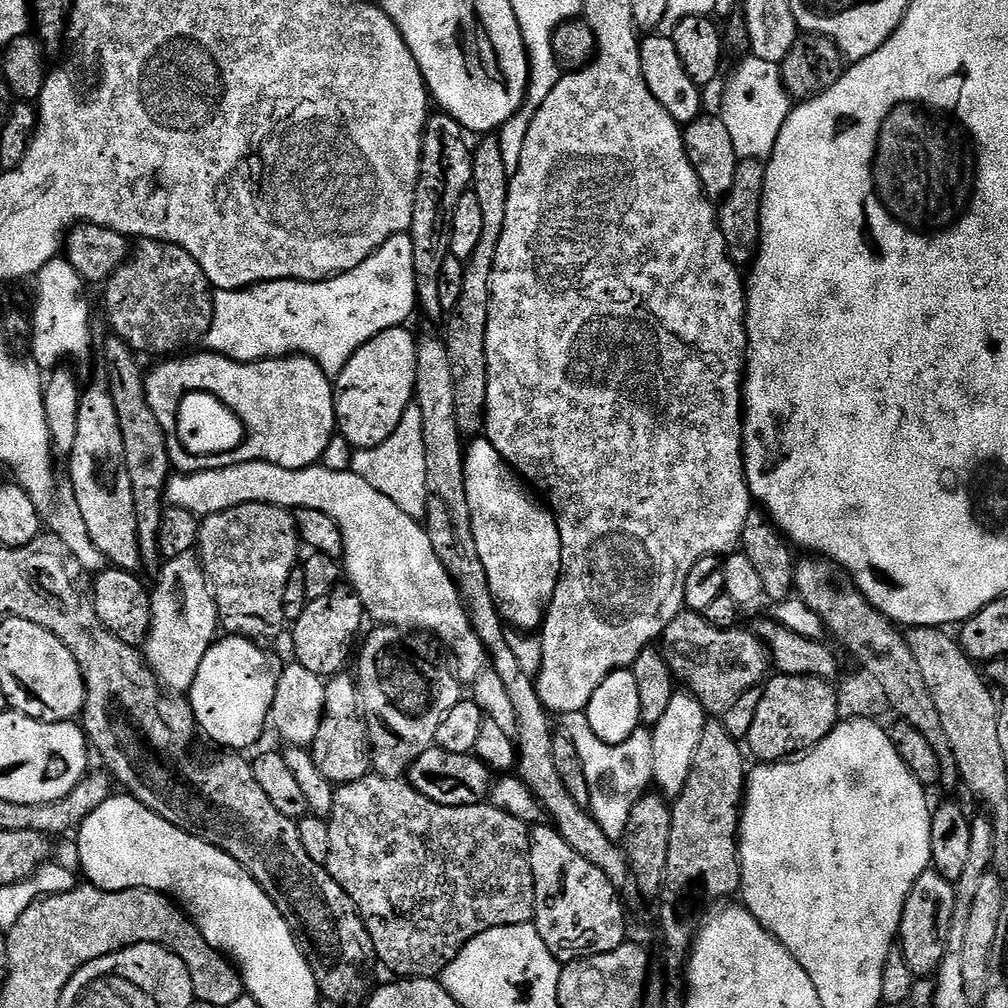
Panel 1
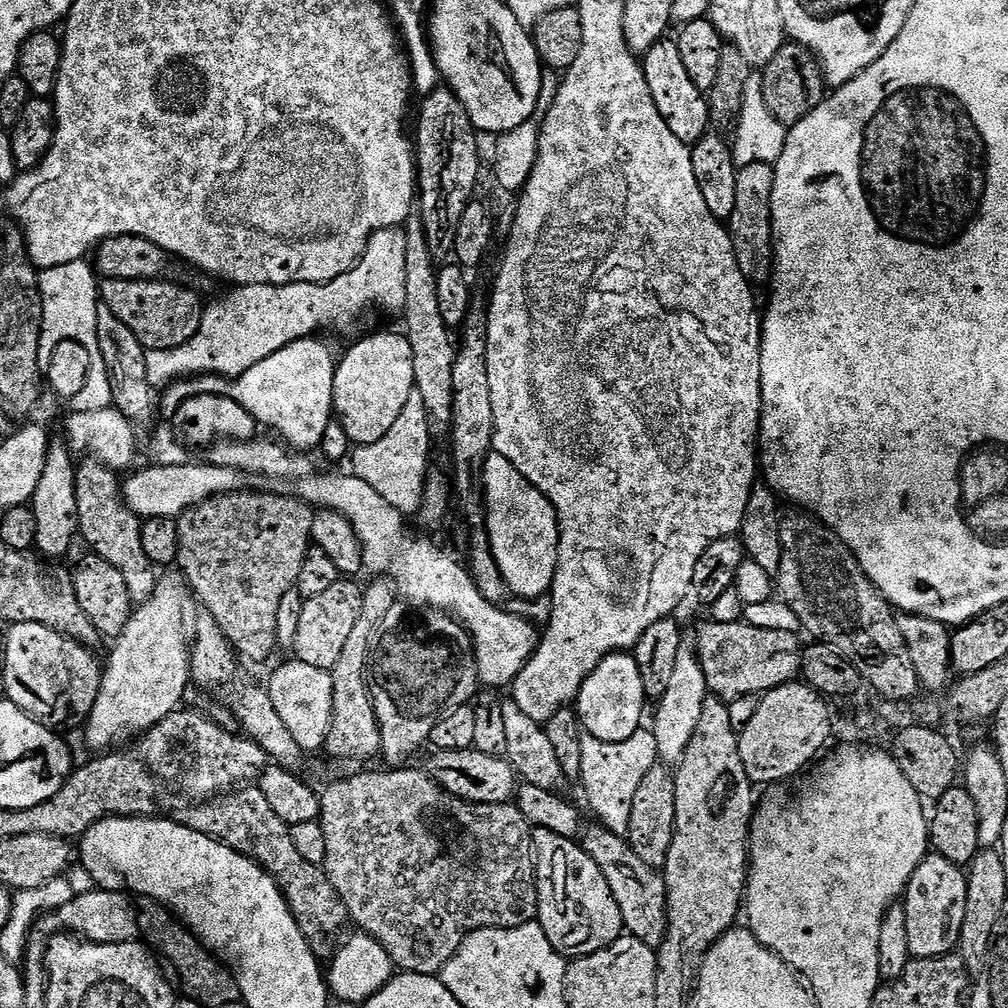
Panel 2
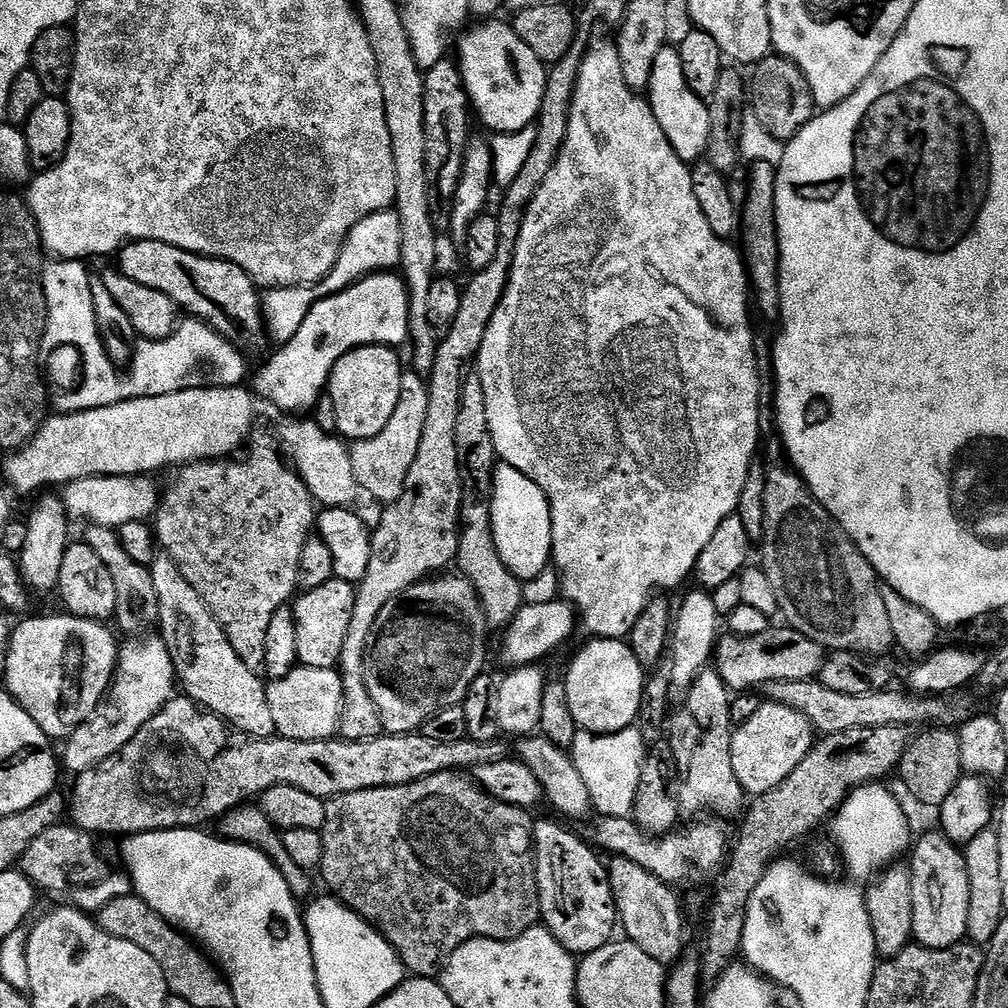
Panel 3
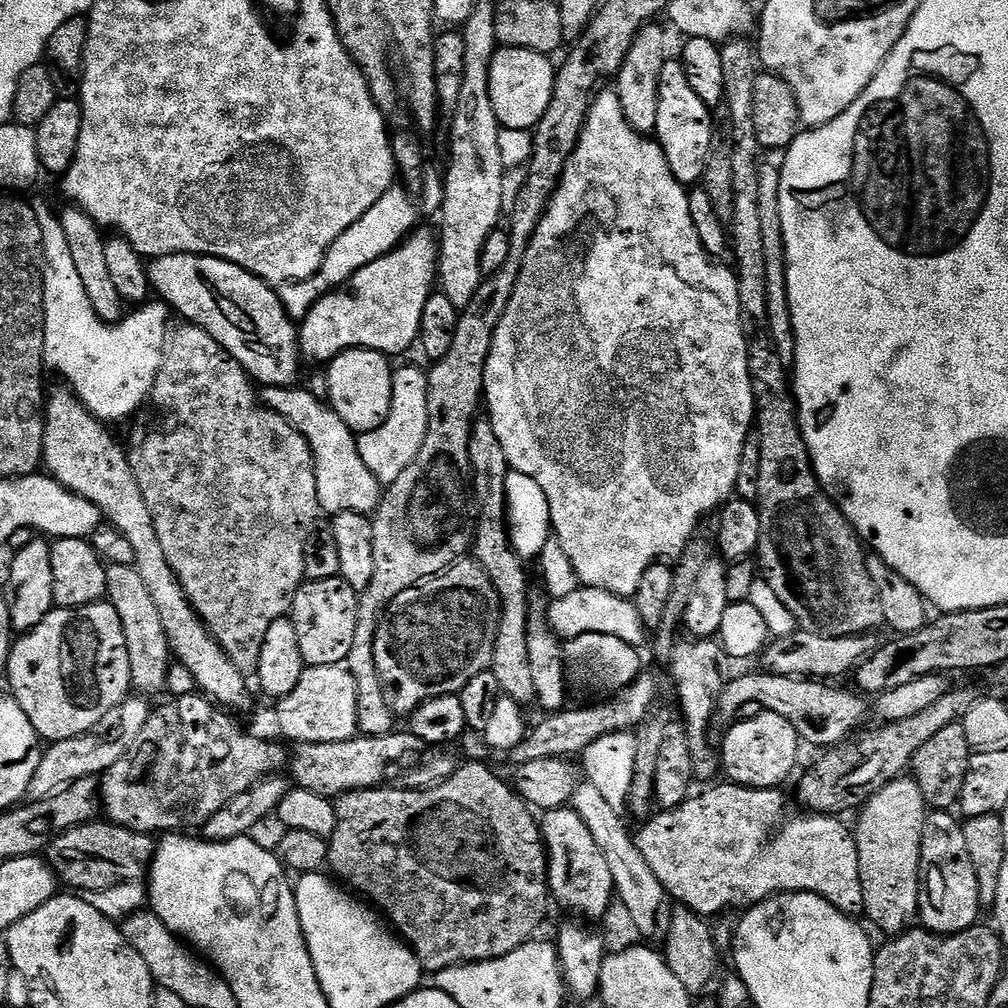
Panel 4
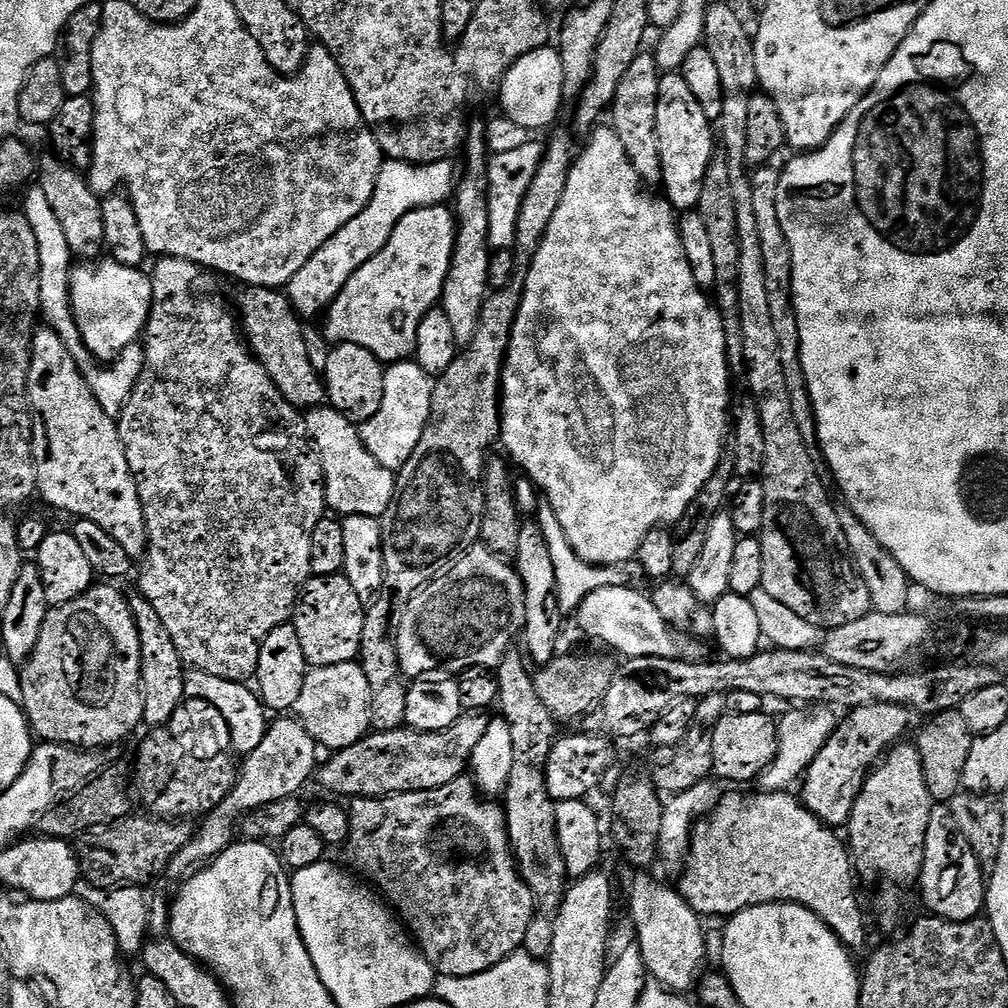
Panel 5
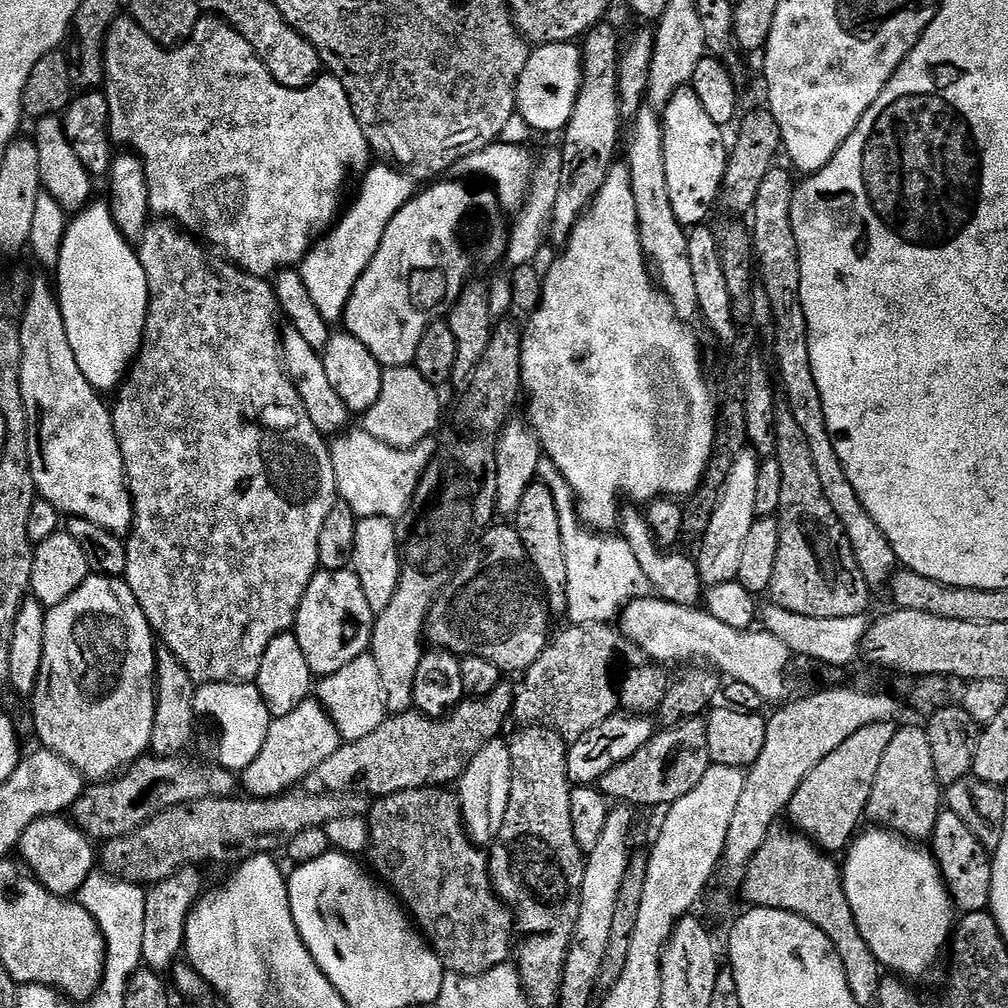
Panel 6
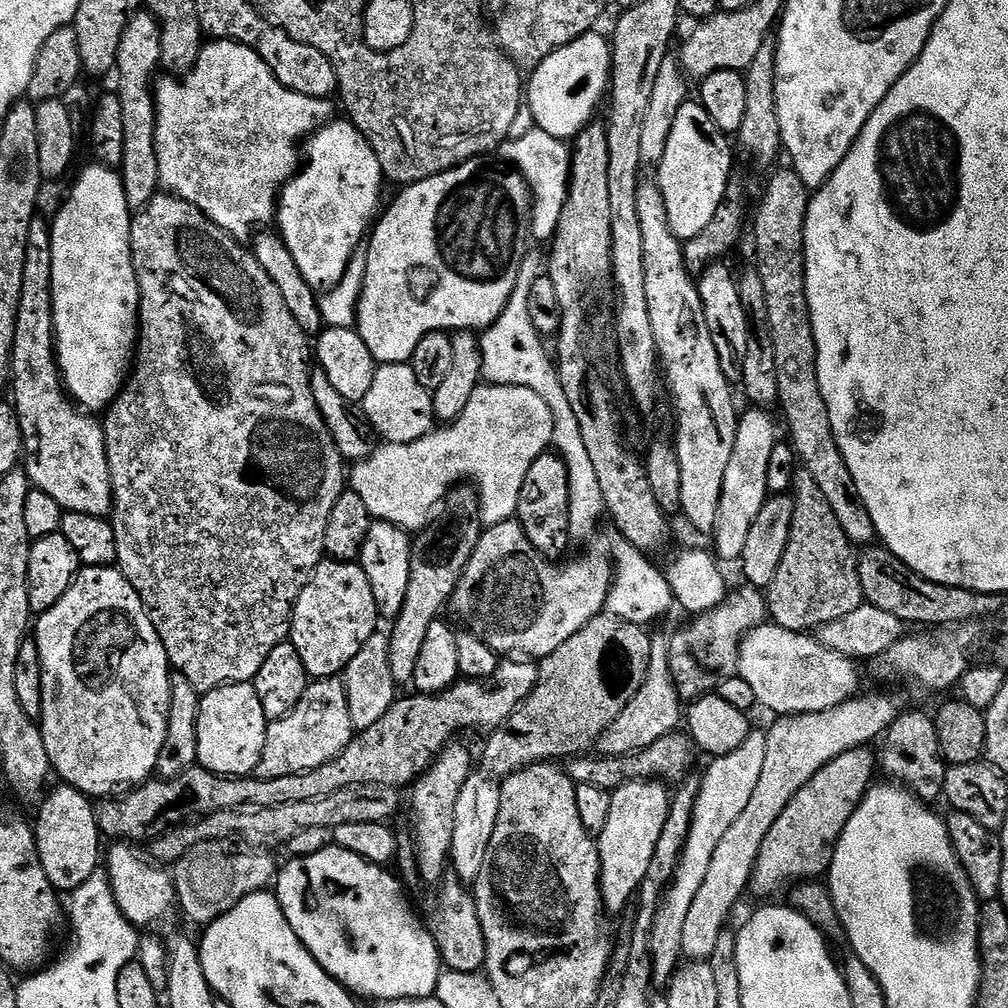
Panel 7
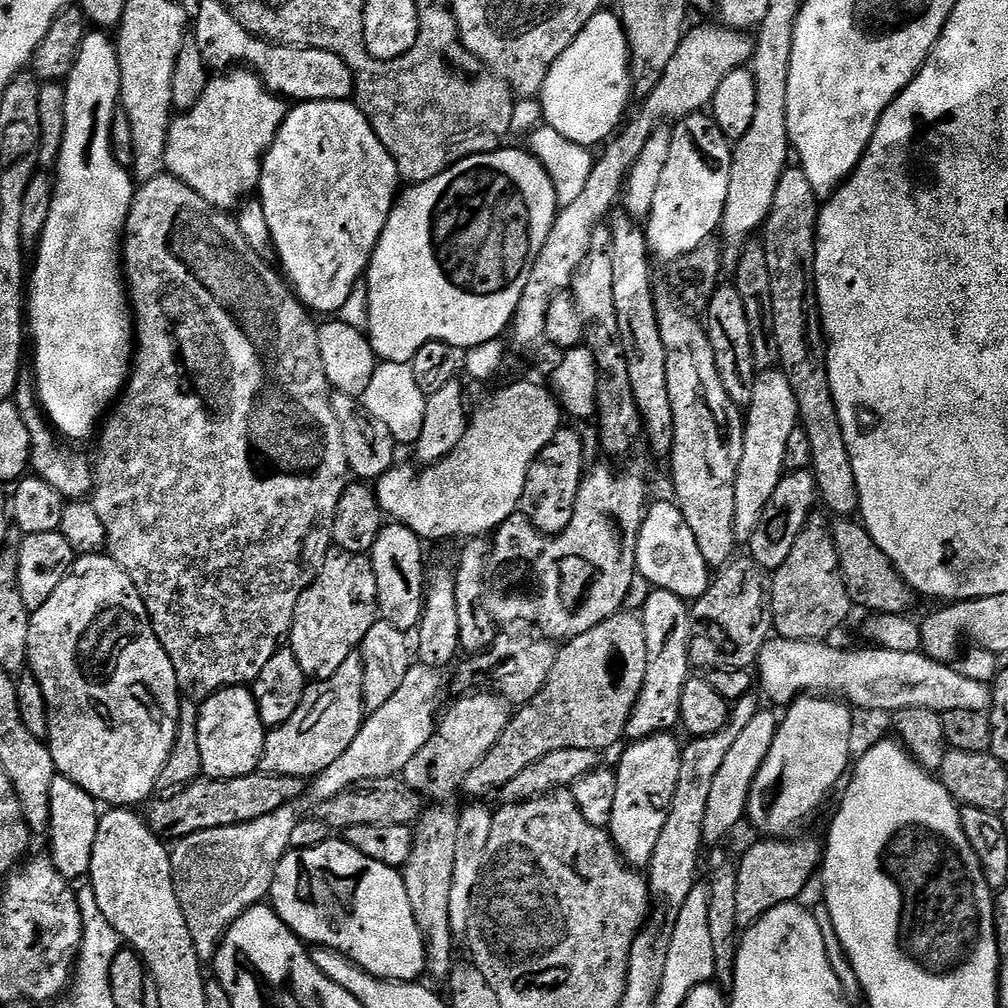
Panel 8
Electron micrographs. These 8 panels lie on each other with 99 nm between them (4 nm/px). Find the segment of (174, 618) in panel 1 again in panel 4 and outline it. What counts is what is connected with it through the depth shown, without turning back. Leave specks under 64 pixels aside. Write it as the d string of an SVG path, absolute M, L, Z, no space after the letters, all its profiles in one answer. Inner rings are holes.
M129 698L115 712L102 718L100 725L85 736L49 743L28 787L28 796L32 800L57 796L69 784L87 776L99 777L107 772L110 766L114 766L114 762L118 762L128 753L130 746L134 746L134 738L142 734L142 726L146 726L150 715L148 704L149 701L144 698Z

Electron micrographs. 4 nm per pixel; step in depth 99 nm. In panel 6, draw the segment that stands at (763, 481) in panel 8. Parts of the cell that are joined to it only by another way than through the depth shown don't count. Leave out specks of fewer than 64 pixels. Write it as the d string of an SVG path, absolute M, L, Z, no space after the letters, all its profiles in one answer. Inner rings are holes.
M745 450L734 458L734 466L730 466L730 474L726 474L724 488L720 492L720 501L714 510L714 518L710 518L710 526L706 526L706 534L699 541L700 556L695 557L700 577L705 585L731 584L736 580L738 566L742 555L742 546L750 534L750 526L758 519L754 510L756 499L758 470L760 460L755 452Z

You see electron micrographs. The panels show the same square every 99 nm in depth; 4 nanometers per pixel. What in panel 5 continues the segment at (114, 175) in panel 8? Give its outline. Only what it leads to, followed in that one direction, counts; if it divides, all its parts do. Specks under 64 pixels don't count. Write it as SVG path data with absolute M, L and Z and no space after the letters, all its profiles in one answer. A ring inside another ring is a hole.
M111 258L101 259L99 264L84 262L73 267L71 304L72 312L76 317L76 325L88 351L97 361L111 362L116 360L129 345L137 343L141 339L148 323L148 316L152 313L152 281L145 273L143 276L143 271L140 268L122 266Z

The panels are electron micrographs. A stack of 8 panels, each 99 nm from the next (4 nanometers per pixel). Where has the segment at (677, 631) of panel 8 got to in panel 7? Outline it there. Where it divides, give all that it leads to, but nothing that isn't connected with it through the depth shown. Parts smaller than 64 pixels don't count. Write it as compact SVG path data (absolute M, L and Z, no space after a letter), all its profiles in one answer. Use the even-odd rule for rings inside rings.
M658 634L652 636L650 650L650 666L646 670L646 678L642 686L638 686L638 694L626 702L626 710L605 732L596 739L594 748L602 756L630 756L646 750L658 742L658 738L666 738L666 734L677 731L682 724L682 701L671 677L668 661L669 641Z

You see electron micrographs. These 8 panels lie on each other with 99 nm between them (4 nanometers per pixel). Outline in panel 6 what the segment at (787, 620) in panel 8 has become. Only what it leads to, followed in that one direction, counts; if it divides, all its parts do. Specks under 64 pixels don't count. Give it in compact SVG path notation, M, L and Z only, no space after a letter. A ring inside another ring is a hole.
M787 406L777 407L776 410L774 459L778 466L782 466L782 498L778 501L775 515L780 533L778 559L774 561L774 578L768 587L770 597L772 596L771 603L794 614L806 614L806 618L850 618L865 615L869 611L868 583L866 578L862 578L862 570L858 570L854 550L846 538L846 530L842 530L842 522L838 522L838 514L834 514L830 502L826 502L826 494L822 494L822 481L818 479L818 470L814 466L814 458L810 455L810 442L806 442L802 426L794 422L794 414Z

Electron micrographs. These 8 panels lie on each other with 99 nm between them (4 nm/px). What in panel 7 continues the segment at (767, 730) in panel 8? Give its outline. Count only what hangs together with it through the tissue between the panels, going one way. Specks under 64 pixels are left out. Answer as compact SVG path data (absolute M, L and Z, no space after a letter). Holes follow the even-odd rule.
M751 729L738 750L715 757L711 761L712 765L700 776L700 789L694 802L690 834L686 838L686 846L677 862L676 871L672 873L672 883L668 885L660 906L656 909L656 921L652 923L650 955L657 981L671 981L681 963L682 925L686 922L690 902L694 902L694 894L698 894L698 886L702 886L706 870L710 870L714 849L718 842L722 842L722 834L726 834L726 830L730 830L730 825L738 819L738 814L742 814L742 810L750 806L750 797L758 786L758 777L762 774L763 763L766 762L766 738L763 729Z

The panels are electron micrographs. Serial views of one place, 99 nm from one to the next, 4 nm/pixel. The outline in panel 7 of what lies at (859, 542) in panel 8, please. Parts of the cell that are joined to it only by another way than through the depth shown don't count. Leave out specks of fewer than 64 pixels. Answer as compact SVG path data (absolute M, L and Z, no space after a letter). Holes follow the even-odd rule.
M868 546L859 553L856 561L858 566L858 578L862 582L862 594L867 603L878 606L878 610L887 610L894 614L894 618L904 621L905 625L924 624L920 626L939 626L941 624L961 624L967 620L983 621L983 616L996 612L1003 606L1005 597L1000 594L987 592L975 592L965 588L946 586L938 582L930 582L922 578L910 566L906 566L898 557L883 546Z

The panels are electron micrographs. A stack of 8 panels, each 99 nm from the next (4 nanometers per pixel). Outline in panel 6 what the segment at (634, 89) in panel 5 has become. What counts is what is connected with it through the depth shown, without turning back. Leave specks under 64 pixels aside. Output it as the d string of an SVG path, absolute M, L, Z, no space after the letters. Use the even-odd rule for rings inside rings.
M645 106L631 121L632 137L627 137L628 157L626 163L630 174L630 186L634 190L634 206L638 210L638 226L640 227L640 245L644 248L645 257L672 308L681 320L688 322L699 313L698 294L694 290L694 274L690 271L690 258L688 257L688 232L684 225L674 218L674 205L670 203L670 190L666 186L666 154L664 153L664 126L662 116L657 109Z

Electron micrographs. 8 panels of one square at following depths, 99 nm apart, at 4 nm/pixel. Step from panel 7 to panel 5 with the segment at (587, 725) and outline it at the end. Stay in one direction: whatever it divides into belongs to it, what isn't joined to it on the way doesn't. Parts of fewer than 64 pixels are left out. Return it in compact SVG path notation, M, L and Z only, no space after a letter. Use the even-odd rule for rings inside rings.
M584 652L581 656L560 654L535 673L538 698L546 702L546 710L550 710L550 714L557 722L583 721L588 713L593 712L600 705L606 690L610 690L610 682L616 676L618 660L615 655L600 652Z

